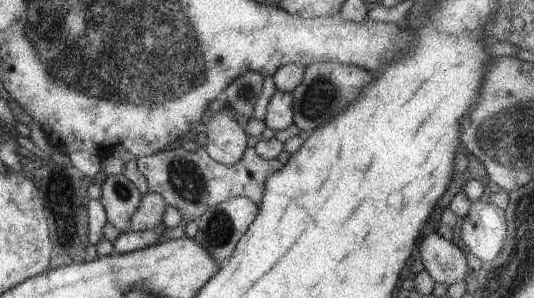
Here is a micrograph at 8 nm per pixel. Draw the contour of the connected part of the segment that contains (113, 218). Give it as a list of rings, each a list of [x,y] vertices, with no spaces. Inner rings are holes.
[[[108,175],[101,186],[99,199],[106,222],[126,232],[129,216],[136,210],[141,194],[124,175]]]

